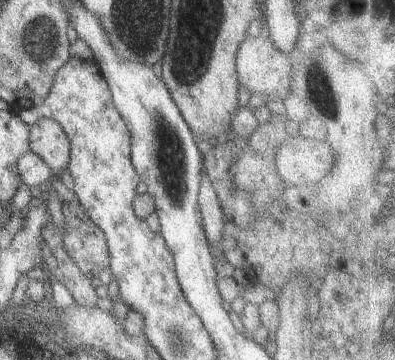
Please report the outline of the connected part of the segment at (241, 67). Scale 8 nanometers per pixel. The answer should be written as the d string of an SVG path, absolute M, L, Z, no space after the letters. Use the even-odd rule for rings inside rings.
M264 32L256 37L246 34L236 49L236 78L251 97L254 92L286 92L290 64L288 58L270 44Z

